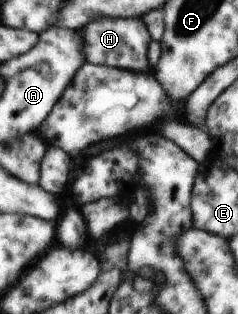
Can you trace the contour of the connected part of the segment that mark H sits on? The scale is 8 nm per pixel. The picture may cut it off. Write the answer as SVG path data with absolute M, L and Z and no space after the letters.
M108 18L90 21L82 30L83 53L88 63L124 69L135 73L152 72L147 52L151 41L150 33L141 18Z

